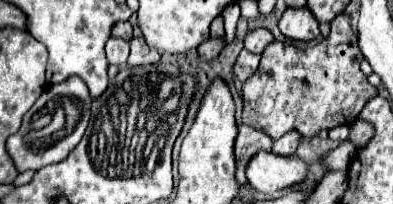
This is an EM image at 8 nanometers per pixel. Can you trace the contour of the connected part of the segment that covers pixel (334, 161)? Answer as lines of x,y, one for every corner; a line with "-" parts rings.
346,140
324,158
324,164
328,170
346,170
350,166
354,154
356,154
354,144
350,140

